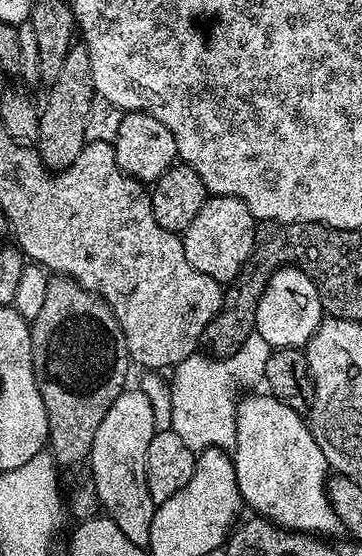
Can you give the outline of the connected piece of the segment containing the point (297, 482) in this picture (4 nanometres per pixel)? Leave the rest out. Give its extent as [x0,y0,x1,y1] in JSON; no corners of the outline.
[233,392,340,536]

